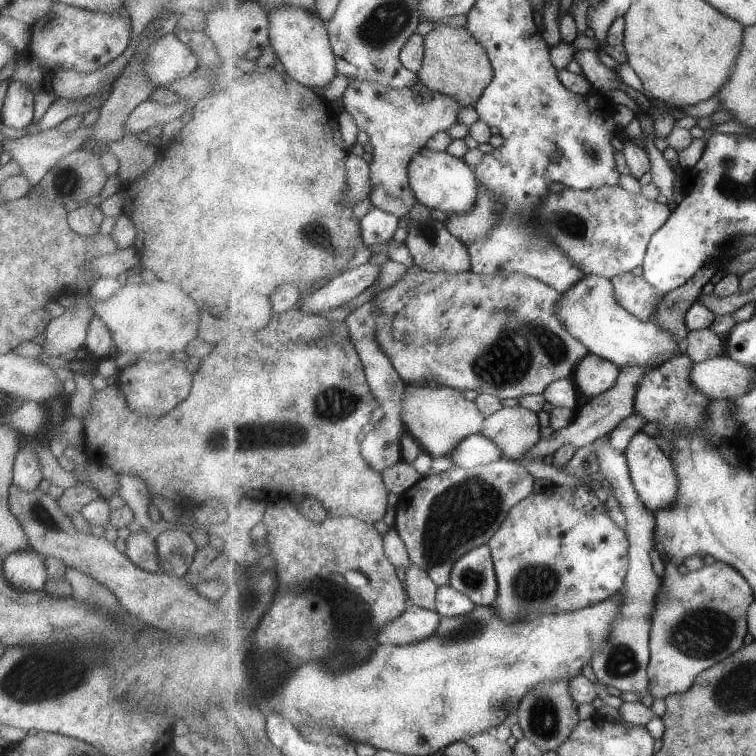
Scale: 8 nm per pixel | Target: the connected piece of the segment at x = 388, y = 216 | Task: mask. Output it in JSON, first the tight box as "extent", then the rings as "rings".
{"extent":[360,207,401,247],"rings":[[[373,207],[360,222],[365,246],[371,247],[373,244],[383,245],[389,242],[397,232],[399,222],[401,217]]]}

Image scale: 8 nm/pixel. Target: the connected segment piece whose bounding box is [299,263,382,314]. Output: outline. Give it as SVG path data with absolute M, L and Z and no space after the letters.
M367 263L335 276L320 289L307 295L299 309L309 314L318 312L327 314L333 308L347 305L359 292L363 292L376 282L381 267L382 264L372 266Z

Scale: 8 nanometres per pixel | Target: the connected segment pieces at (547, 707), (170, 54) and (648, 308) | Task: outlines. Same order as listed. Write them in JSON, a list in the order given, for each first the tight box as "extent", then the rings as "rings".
[{"extent":[518,680,580,752],"rings":[[[546,680],[539,683],[518,706],[518,723],[524,736],[534,742],[543,752],[556,751],[580,723],[579,705],[569,692],[570,680]]]},{"extent":[144,32,199,87],"rings":[[[173,32],[165,33],[146,50],[144,71],[156,87],[199,71],[198,58]]]},{"extent":[613,271,661,319],"rings":[[[629,271],[614,276],[613,282],[616,298],[625,310],[631,311],[637,318],[651,319],[661,301],[656,286],[653,286],[644,275],[635,276]]]}]

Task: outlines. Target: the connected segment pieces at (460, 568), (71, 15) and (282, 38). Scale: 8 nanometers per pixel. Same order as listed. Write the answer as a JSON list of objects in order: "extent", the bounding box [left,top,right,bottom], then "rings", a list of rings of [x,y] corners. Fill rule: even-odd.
[{"extent":[451,544,499,607],"rings":[[[489,544],[483,545],[462,556],[454,566],[451,573],[451,585],[459,592],[471,597],[476,605],[494,607],[498,599],[499,580],[496,566]]]},{"extent":[28,2,130,73],"rings":[[[54,2],[47,16],[39,18],[30,27],[28,48],[49,72],[61,69],[90,73],[124,52],[130,42],[130,32],[130,20],[123,11],[108,15]]]},{"extent":[269,5,338,88],"rings":[[[297,5],[269,8],[270,42],[287,72],[309,88],[325,88],[338,73],[335,56],[326,21],[311,9]]]}]

